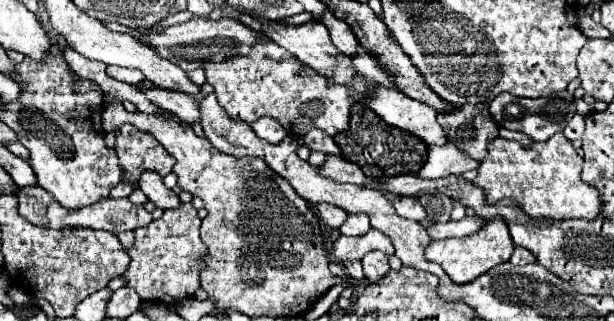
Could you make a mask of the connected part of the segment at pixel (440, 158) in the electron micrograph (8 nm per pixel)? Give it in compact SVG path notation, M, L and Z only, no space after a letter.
M446 143L446 147L430 147L428 161L424 163L424 167L418 175L426 177L426 179L440 179L440 177L448 177L452 173L462 175L464 171L478 169L479 165L480 161L462 153L454 143Z

